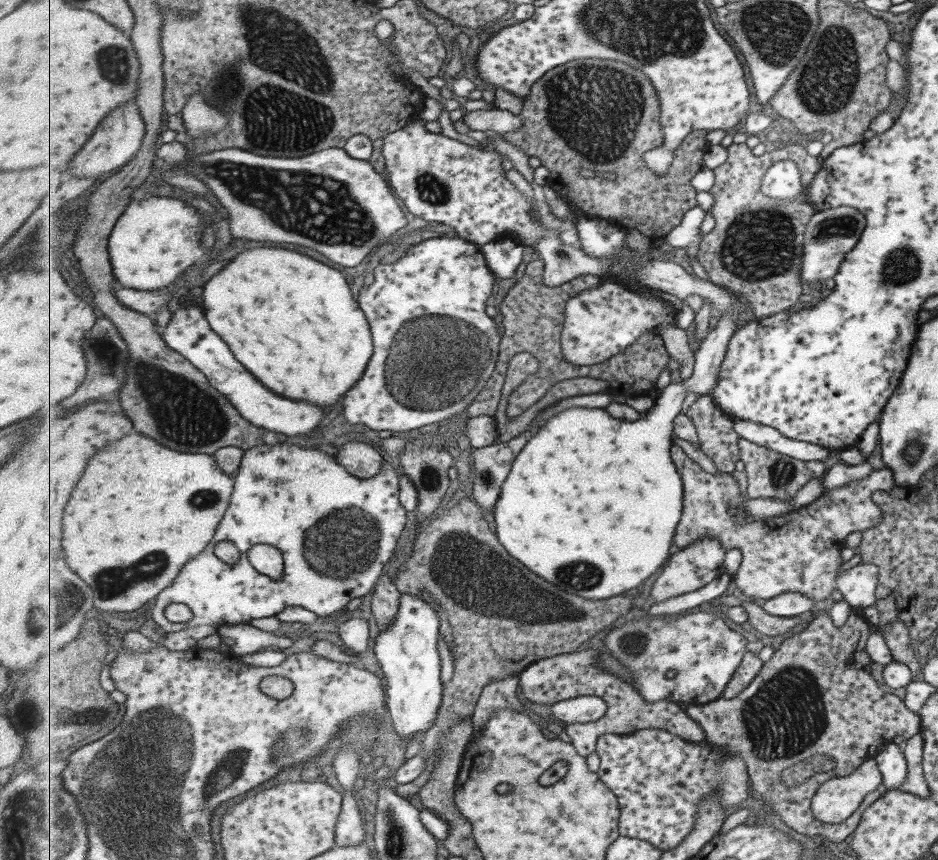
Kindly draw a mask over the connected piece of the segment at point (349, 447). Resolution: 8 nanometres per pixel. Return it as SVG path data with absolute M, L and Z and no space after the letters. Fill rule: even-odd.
M353 440L338 449L335 458L341 462L351 474L359 478L371 478L382 473L387 464L381 456L381 450L365 440Z

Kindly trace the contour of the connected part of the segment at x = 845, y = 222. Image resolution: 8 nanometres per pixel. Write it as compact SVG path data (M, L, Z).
M836 206L814 213L806 230L806 256L803 258L802 280L804 288L807 282L823 282L825 279L835 277L846 254L858 244L865 226L865 215L850 206Z

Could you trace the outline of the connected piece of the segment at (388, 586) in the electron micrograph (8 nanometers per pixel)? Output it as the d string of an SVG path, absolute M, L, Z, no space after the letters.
M388 575L378 580L370 602L370 608L376 621L378 630L384 630L388 624L394 624L398 615L402 599L402 592L396 581Z

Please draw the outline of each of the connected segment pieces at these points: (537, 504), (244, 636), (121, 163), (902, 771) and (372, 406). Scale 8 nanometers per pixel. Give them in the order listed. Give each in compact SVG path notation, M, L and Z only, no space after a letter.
M731 307L727 314L720 316L719 323L714 329L711 329L708 336L700 342L700 348L696 351L695 372L689 380L682 380L681 383L669 384L656 399L655 406L643 417L635 422L623 422L613 418L613 415L603 408L575 407L563 409L561 412L554 414L546 420L546 423L537 431L535 438L531 438L517 455L512 464L511 472L507 480L503 483L502 493L499 497L495 508L495 532L499 532L498 538L501 538L503 546L507 546L507 550L511 550L511 556L515 556L517 560L521 560L529 570L535 570L535 574L547 578L549 582L557 584L559 588L583 596L586 599L603 601L608 598L623 595L635 590L639 590L643 582L655 574L655 570L659 570L661 566L665 566L670 560L671 546L675 540L679 523L683 518L683 510L685 510L685 486L682 474L679 474L678 466L674 461L672 447L674 442L674 422L683 408L683 400L687 398L689 392L695 392L699 395L711 395L718 387L719 371L723 366L728 346L732 336L735 334L736 324L740 321L741 311L737 307Z
M249 623L225 625L219 627L217 633L220 637L231 638L234 641L232 650L237 655L293 646L293 640L286 635L265 632L265 630L259 630L259 628L249 625Z
M138 102L129 108L123 110L115 110L115 114L111 114L107 118L107 122L103 122L103 126L99 126L95 138L91 138L91 142L87 142L87 146L83 148L83 154L79 154L79 158L75 158L75 162L71 162L71 172L76 178L97 178L103 174L111 174L124 167L142 148L143 141L146 138L146 122L143 120L141 110L137 110Z
M886 743L879 746L875 758L872 760L877 765L885 793L899 792L899 786L903 784L907 773L906 761L898 746L893 743Z
M459 237L427 239L424 242L411 246L406 251L404 257L399 258L397 262L377 266L374 283L371 283L367 288L363 288L361 296L359 296L362 310L366 312L371 330L373 331L374 356L367 368L366 374L363 376L363 380L359 382L359 386L355 390L351 390L351 394L347 394L347 398L343 400L343 414L347 422L359 427L366 425L368 428L377 431L405 432L405 430L415 430L415 428L421 428L421 426L427 426L427 424L451 420L451 418L455 418L456 413L463 413L467 406L477 398L477 394L485 388L485 384L491 381L491 376L493 376L495 366L497 366L497 360L499 360L503 329L499 320L493 320L485 312L487 300L493 294L495 280L497 280L497 277L491 272L482 248L473 242L469 242L467 239Z

